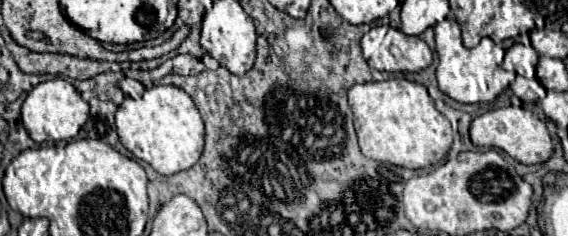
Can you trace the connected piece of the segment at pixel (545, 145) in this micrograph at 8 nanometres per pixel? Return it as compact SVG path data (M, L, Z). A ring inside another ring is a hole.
M512 93L511 104L508 107L498 108L492 112L486 112L478 118L472 120L470 126L470 138L474 146L484 146L484 148L500 148L514 160L522 164L542 164L550 158L552 154L552 140L548 134L546 124L532 114L530 110L524 108L522 101Z

